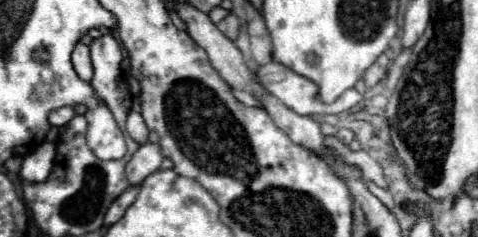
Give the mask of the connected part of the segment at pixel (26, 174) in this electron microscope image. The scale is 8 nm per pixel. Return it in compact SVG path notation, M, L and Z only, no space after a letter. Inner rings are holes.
M43 142L35 152L27 154L23 158L19 176L21 176L21 180L31 182L31 184L45 182L49 178L49 174L53 172L53 162L55 162L55 144Z

